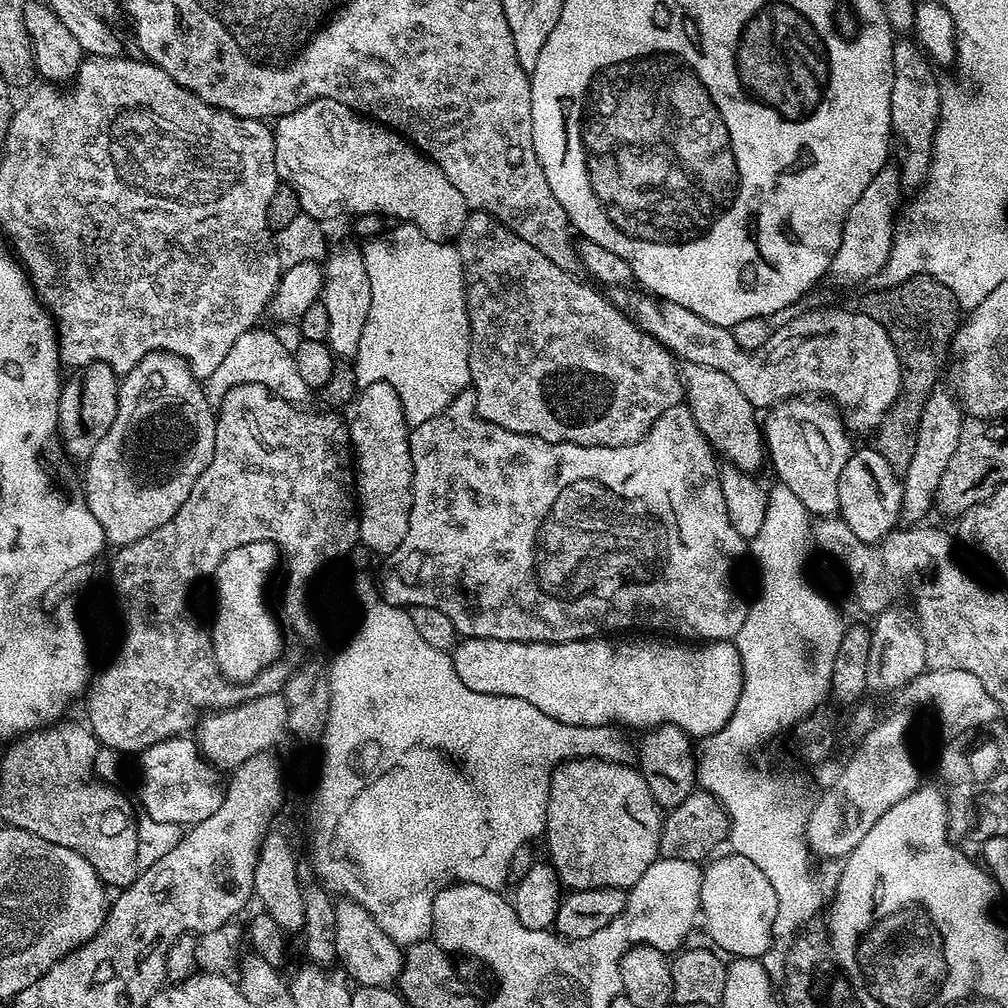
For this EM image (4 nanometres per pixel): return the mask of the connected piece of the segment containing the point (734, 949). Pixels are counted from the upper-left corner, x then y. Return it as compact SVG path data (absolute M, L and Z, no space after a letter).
M734 851L727 855L717 855L712 861L717 860L703 869L704 881L700 887L702 924L704 920L708 936L713 940L711 943L721 953L729 952L732 958L763 957L774 943L772 927L778 914L778 894L774 894L770 878L766 878L750 858L742 858L742 854Z

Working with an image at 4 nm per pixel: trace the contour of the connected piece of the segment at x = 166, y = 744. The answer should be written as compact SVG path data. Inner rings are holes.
M173 734L149 743L139 753L144 767L143 815L154 822L191 826L210 818L222 806L225 785L220 784L221 773L211 766L198 751L197 741L188 734Z

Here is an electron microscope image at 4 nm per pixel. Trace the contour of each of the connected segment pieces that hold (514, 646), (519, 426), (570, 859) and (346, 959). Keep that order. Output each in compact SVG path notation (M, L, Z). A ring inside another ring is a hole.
M464 638L455 645L451 653L452 665L462 678L462 682L470 690L478 690L482 694L491 696L509 696L510 698L522 698L522 702L530 702L530 706L536 706L542 710L542 714L548 714L550 718L561 720L567 724L581 724L582 726L598 726L610 724L613 726L625 726L648 730L659 724L673 724L692 738L703 738L722 730L726 726L734 710L738 706L739 695L744 689L744 671L740 654L732 642L704 642L699 646L693 646L688 642L672 642L676 644L663 644L660 640L616 640L620 638L585 638L571 640L565 644L531 644L530 642L514 642L513 640L487 640L486 638Z
M469 211L466 222L462 226L458 237L458 247L460 257L464 260L464 286L467 289L466 294L476 294L476 322L488 326L486 322L490 320L488 316L494 316L494 310L498 310L496 314L502 316L504 312L504 326L508 330L510 326L510 336L506 332L506 352L510 348L510 352L516 352L516 360L510 364L510 368L504 366L496 366L492 364L496 352L494 350L470 350L470 363L472 365L472 382L471 387L474 389L474 407L480 417L486 422L502 426L511 432L521 432L527 436L537 436L543 440L549 440L552 444L581 444L589 448L590 446L598 446L600 448L617 448L623 444L635 444L637 440L642 440L649 430L652 429L653 422L662 414L666 414L666 410L670 410L670 406L681 403L684 394L684 382L680 379L680 368L668 349L663 348L654 337L643 332L639 325L635 323L631 315L620 311L609 299L607 295L595 292L591 288L591 283L583 284L573 273L562 270L558 266L554 266L554 262L550 262L550 258L546 258L546 254L542 254L538 250L534 250L534 246L530 246L530 242L522 242L522 238L518 238L518 234L514 234L504 224L498 223L490 214ZM488 286L500 286L500 294L488 294Z
M577 758L557 764L550 773L544 836L548 840L548 856L556 867L555 875L565 889L630 889L660 856L662 808L650 794L650 786L646 786L646 778L639 767L630 765L628 762L615 764L613 760Z
M350 898L341 899L335 907L335 950L339 965L344 965L345 972L358 986L392 986L399 981L401 966L404 964L403 951L378 927L373 916L365 908Z

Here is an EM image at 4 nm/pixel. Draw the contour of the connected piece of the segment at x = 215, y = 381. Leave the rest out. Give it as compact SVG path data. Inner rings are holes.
M263 326L244 331L234 340L234 345L227 350L225 358L222 358L217 369L204 381L202 391L208 404L215 405L217 400L223 399L230 389L252 384L269 389L278 386L279 396L284 400L290 396L290 402L297 406L307 405L306 402L312 395L312 390L298 372L295 353L291 347L288 348L280 337L264 329Z

